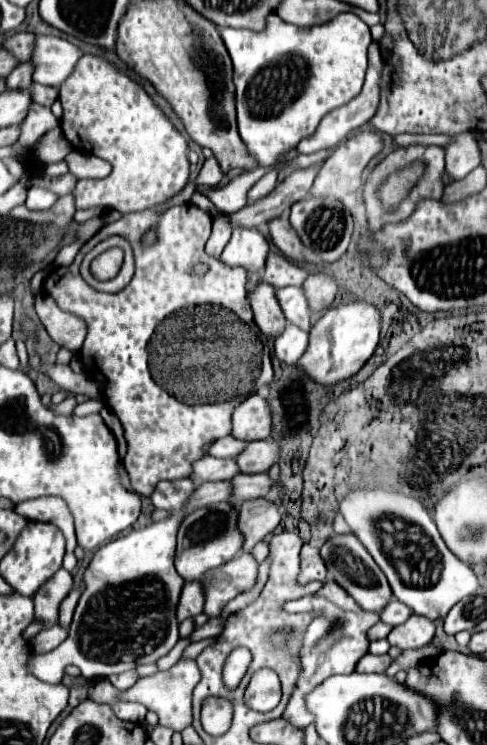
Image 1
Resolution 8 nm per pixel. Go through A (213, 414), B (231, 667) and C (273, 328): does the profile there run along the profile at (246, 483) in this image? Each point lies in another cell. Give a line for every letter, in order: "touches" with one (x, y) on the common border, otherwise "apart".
A: apart
B: apart
C: apart

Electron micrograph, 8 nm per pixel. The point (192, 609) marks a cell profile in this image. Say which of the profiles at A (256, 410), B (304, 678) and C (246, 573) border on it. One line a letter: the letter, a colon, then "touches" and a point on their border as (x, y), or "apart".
A: apart
B: apart
C: touches (204, 595)

